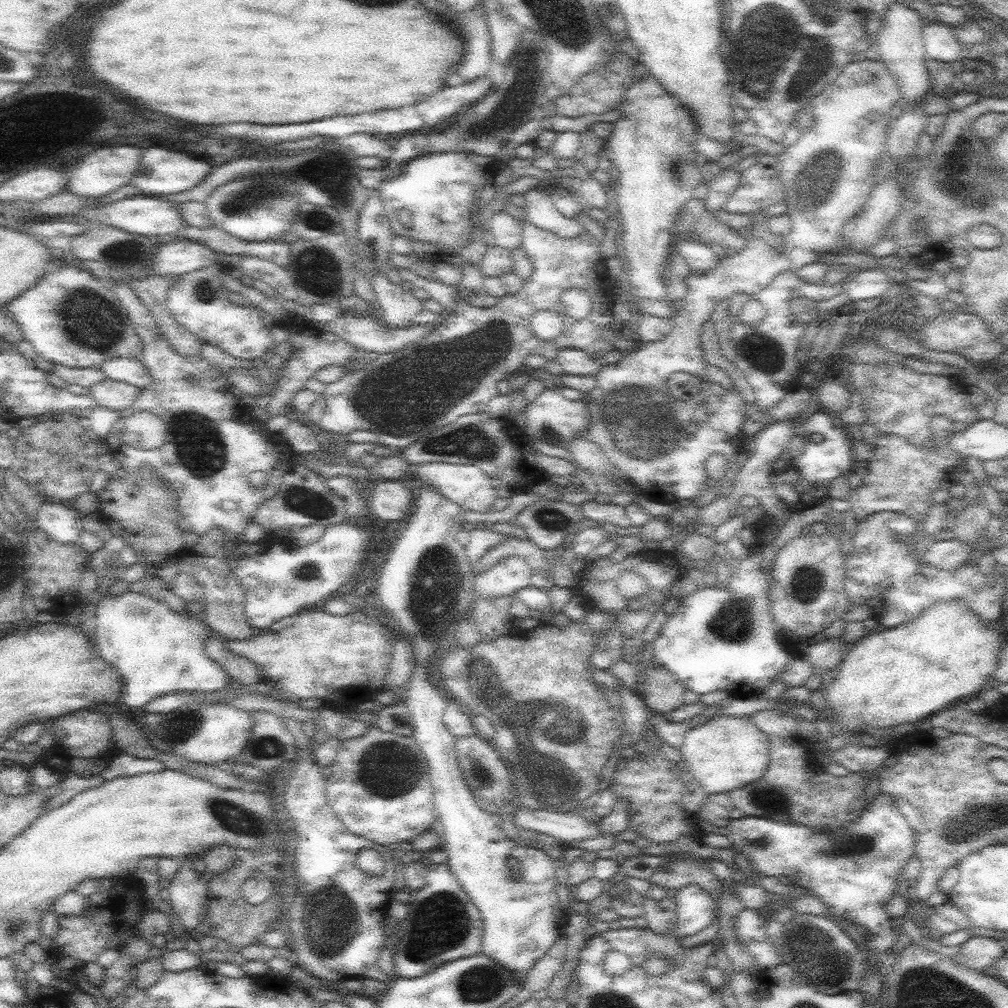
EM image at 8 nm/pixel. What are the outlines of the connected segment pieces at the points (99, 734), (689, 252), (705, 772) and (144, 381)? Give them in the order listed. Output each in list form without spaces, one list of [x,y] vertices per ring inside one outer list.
[[[88,708],[53,719],[48,725],[52,728],[53,743],[38,760],[56,772],[68,775],[78,774],[83,777],[100,775],[108,761],[119,752],[113,736],[112,724],[104,712],[92,712]]]
[[[675,240],[675,244],[680,248],[680,254],[684,256],[691,274],[706,274],[714,270],[722,257],[712,251],[710,245],[700,240]]]
[[[722,715],[688,730],[679,750],[687,770],[706,793],[730,793],[766,774],[770,758],[770,738],[758,728],[752,715]]]
[[[114,358],[100,366],[106,376],[112,380],[127,382],[128,384],[144,388],[150,385],[150,372],[144,363],[138,359]]]

